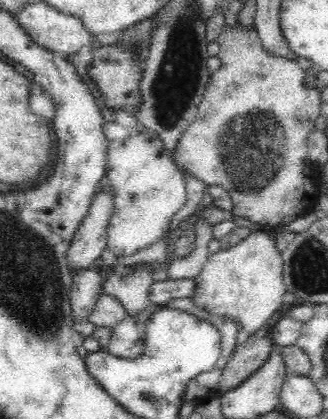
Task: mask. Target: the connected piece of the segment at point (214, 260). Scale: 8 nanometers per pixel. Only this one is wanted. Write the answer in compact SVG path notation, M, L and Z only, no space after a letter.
M269 230L250 232L236 245L209 254L200 275L194 277L195 289L190 300L216 316L232 316L240 324L241 337L255 335L284 311L280 307L285 305L282 299L286 293L282 271L282 256Z

